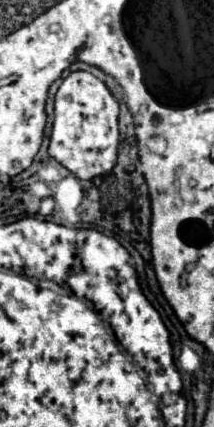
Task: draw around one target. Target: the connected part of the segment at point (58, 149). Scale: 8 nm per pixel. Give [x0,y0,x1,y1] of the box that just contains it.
[48,71,120,179]

